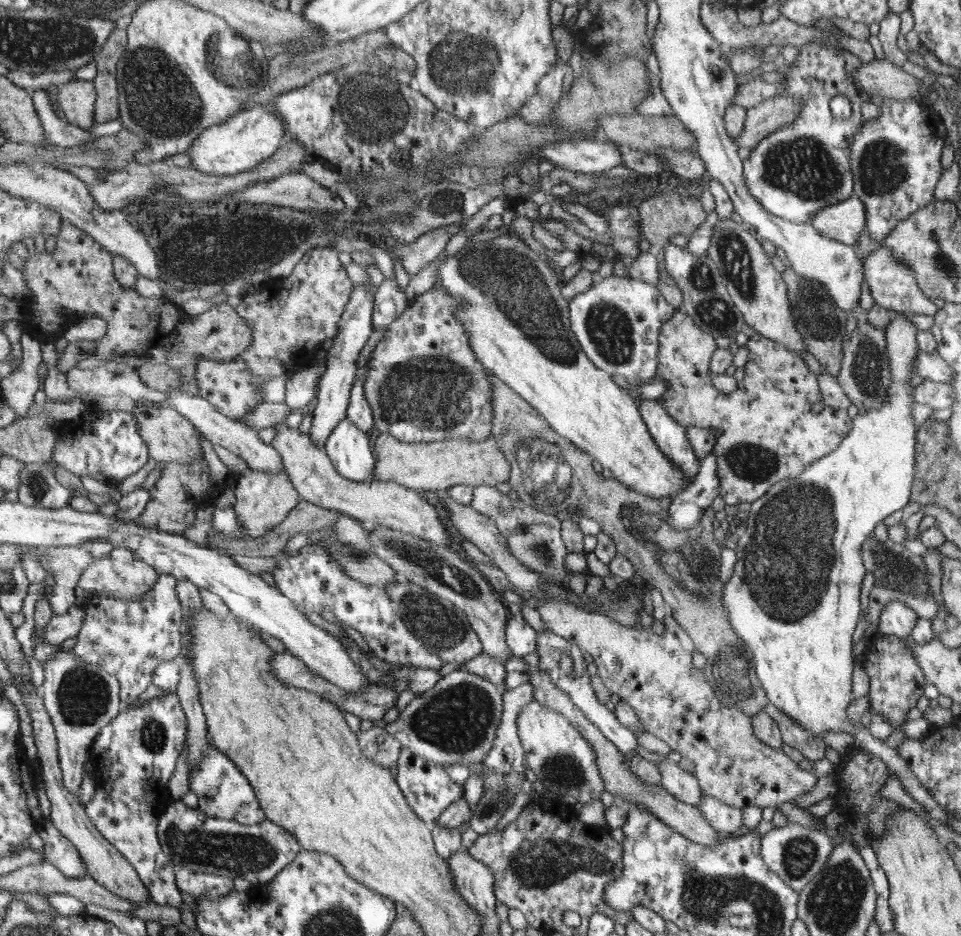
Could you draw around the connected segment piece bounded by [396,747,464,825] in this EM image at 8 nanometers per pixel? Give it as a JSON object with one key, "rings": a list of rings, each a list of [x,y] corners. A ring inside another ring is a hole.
{"rings":[[[402,747],[398,757],[397,768],[396,779],[400,790],[403,791],[412,810],[429,825],[434,824],[438,817],[443,816],[448,806],[451,806],[464,796],[462,785],[458,786],[456,782],[452,782],[448,778],[448,774],[444,772],[443,765],[416,755],[408,747]]]}

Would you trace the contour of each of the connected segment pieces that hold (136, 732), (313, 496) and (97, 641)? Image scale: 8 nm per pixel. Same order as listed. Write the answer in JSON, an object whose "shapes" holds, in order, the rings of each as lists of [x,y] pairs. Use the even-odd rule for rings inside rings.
{"shapes":[[[[176,693],[152,698],[137,708],[122,708],[119,715],[103,726],[95,736],[89,750],[88,759],[94,769],[96,792],[93,798],[86,802],[85,810],[88,818],[96,826],[107,842],[114,844],[124,858],[138,872],[144,886],[149,890],[152,901],[160,905],[179,907],[184,903],[183,895],[176,886],[174,860],[159,843],[158,822],[162,812],[173,800],[168,791],[168,781],[176,770],[178,756],[182,754],[187,740],[188,722],[186,712],[179,702]]],[[[285,422],[276,424],[274,431],[276,431],[276,438],[272,440],[272,447],[276,447],[276,450],[280,453],[285,472],[290,476],[295,489],[304,500],[320,508],[348,514],[354,519],[362,521],[365,526],[369,528],[380,525],[388,528],[392,527],[394,530],[400,530],[404,533],[440,543],[440,545],[446,545],[449,549],[451,548],[450,533],[442,524],[439,514],[436,512],[436,508],[420,497],[418,490],[409,489],[408,487],[400,485],[400,483],[392,481],[370,480],[368,482],[354,482],[354,480],[344,478],[344,476],[336,470],[334,463],[331,461],[326,451],[315,446],[309,434],[300,432],[299,428],[290,428]]],[[[171,574],[160,575],[152,590],[144,594],[139,599],[131,600],[128,603],[119,600],[106,600],[102,597],[89,598],[86,603],[86,617],[83,628],[76,636],[78,641],[76,645],[68,649],[74,653],[81,662],[100,666],[106,672],[114,675],[119,683],[119,699],[122,705],[132,705],[138,700],[138,697],[146,691],[148,686],[154,680],[155,670],[159,668],[164,661],[173,659],[177,661],[182,653],[184,646],[184,613],[182,604],[178,596],[179,580]]]]}

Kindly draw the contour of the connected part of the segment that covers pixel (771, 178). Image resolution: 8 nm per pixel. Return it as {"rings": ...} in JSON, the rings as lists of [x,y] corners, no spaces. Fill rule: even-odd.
{"rings":[[[813,42],[799,47],[797,60],[787,66],[790,70],[784,83],[788,83],[788,90],[778,97],[793,98],[801,104],[800,115],[791,126],[780,128],[758,142],[749,159],[743,162],[748,192],[773,216],[806,224],[818,210],[838,204],[853,194],[849,146],[863,123],[862,102],[870,102],[873,98],[851,84],[851,76],[860,65],[856,54],[838,46],[828,46],[827,42]],[[836,96],[844,96],[850,101],[852,116],[848,120],[836,118],[830,111],[830,102]]]}

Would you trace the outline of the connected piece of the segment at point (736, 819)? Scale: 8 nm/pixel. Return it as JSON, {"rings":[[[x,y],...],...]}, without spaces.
{"rings":[[[702,791],[702,800],[698,804],[698,809],[702,811],[702,816],[718,833],[723,835],[735,835],[742,826],[742,809],[726,804],[714,796],[708,796]]]}

